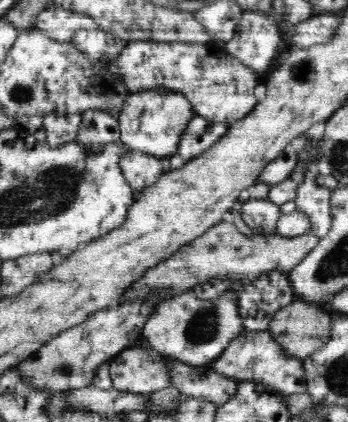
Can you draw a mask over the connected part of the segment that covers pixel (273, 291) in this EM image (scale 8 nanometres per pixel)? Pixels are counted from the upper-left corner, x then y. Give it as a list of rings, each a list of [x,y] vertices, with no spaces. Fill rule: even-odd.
[[[272,269],[264,271],[252,282],[231,281],[227,278],[215,278],[192,287],[191,291],[199,299],[213,299],[225,292],[233,292],[239,306],[239,316],[243,322],[244,330],[265,331],[273,319],[274,312],[295,301],[293,289],[290,289],[289,276],[281,270]]]

